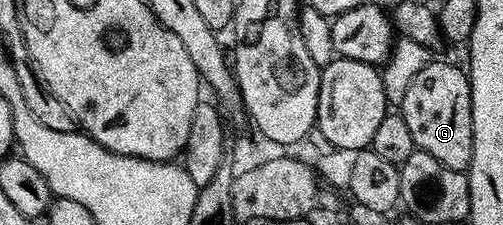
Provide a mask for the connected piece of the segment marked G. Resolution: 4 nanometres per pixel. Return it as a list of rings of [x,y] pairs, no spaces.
[[[430,59],[429,64],[423,66],[419,74],[415,74],[411,86],[407,86],[407,94],[403,94],[403,102],[399,106],[399,114],[411,129],[411,138],[420,151],[431,154],[431,158],[439,158],[439,162],[443,162],[443,166],[451,170],[468,173],[473,153],[474,127],[471,118],[471,86],[464,67],[456,68],[445,60]]]

